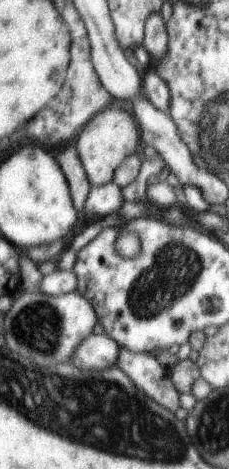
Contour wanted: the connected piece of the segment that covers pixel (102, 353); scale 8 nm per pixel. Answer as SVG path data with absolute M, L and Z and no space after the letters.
M107 334L91 335L78 346L75 358L71 358L71 364L79 366L81 370L104 369L109 365L116 365L118 352L119 346Z

